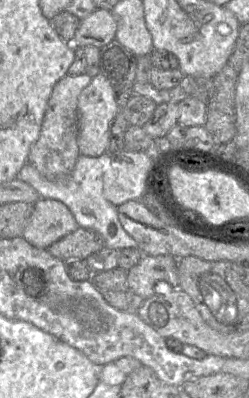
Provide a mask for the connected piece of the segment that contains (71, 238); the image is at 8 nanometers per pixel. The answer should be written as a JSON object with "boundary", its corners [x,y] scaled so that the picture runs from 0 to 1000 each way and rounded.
{"boundary":[[[317,570],[285,588],[209,613],[189,628],[253,656],[345,653],[422,621],[410,593],[357,575]]]}

